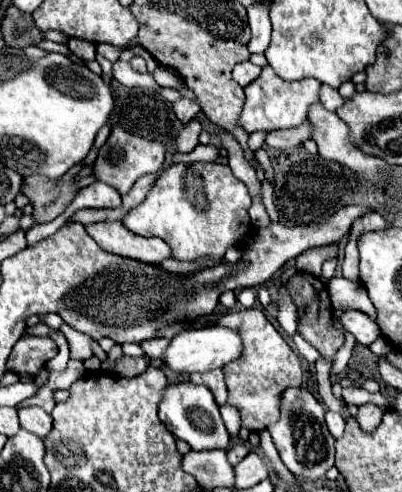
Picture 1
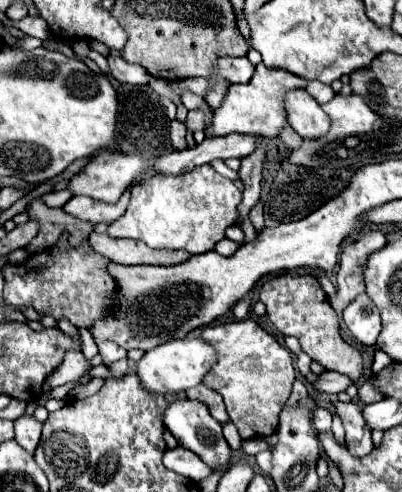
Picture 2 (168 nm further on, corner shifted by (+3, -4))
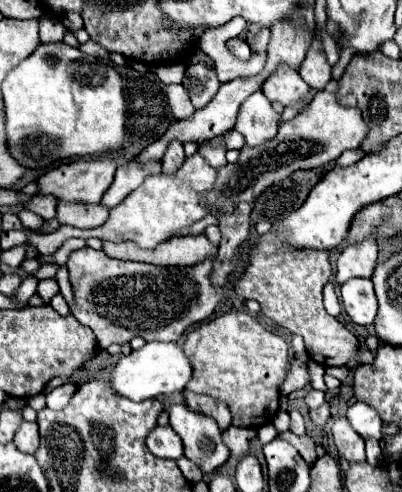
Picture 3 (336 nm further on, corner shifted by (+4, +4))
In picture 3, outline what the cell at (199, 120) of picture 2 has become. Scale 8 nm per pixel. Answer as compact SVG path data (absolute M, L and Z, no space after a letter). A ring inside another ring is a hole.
M198 60L186 66L182 86L188 90L188 96L194 108L204 108L212 100L212 96L218 92L220 82L216 78L214 66L206 64L204 60Z

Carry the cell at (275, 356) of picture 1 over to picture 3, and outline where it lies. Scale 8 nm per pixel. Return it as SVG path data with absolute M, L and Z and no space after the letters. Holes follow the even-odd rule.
M234 310L196 326L182 348L192 364L192 380L186 390L224 402L234 426L258 428L274 420L280 398L278 386L290 366L288 344L280 336L264 330L250 314Z

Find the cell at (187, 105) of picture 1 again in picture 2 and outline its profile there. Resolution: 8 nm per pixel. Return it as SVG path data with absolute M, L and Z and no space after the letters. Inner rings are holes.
M173 120L171 122L171 144L173 144L173 148L177 148L177 150L183 150L187 144L185 144L185 124L183 122L179 122L179 120Z

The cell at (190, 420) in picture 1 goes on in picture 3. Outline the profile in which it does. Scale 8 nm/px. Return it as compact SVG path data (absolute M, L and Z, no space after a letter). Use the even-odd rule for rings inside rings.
M174 404L170 408L170 426L182 438L184 456L204 474L216 472L228 460L230 452L224 446L222 432L212 418Z

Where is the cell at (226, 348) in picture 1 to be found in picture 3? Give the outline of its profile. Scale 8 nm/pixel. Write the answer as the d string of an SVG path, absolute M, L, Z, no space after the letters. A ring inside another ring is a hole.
M148 342L140 350L134 350L128 356L122 356L110 376L108 384L110 390L118 396L124 396L132 402L142 402L148 398L158 398L162 394L182 392L192 376L192 368L188 364L188 358L184 356L184 350L176 342Z

